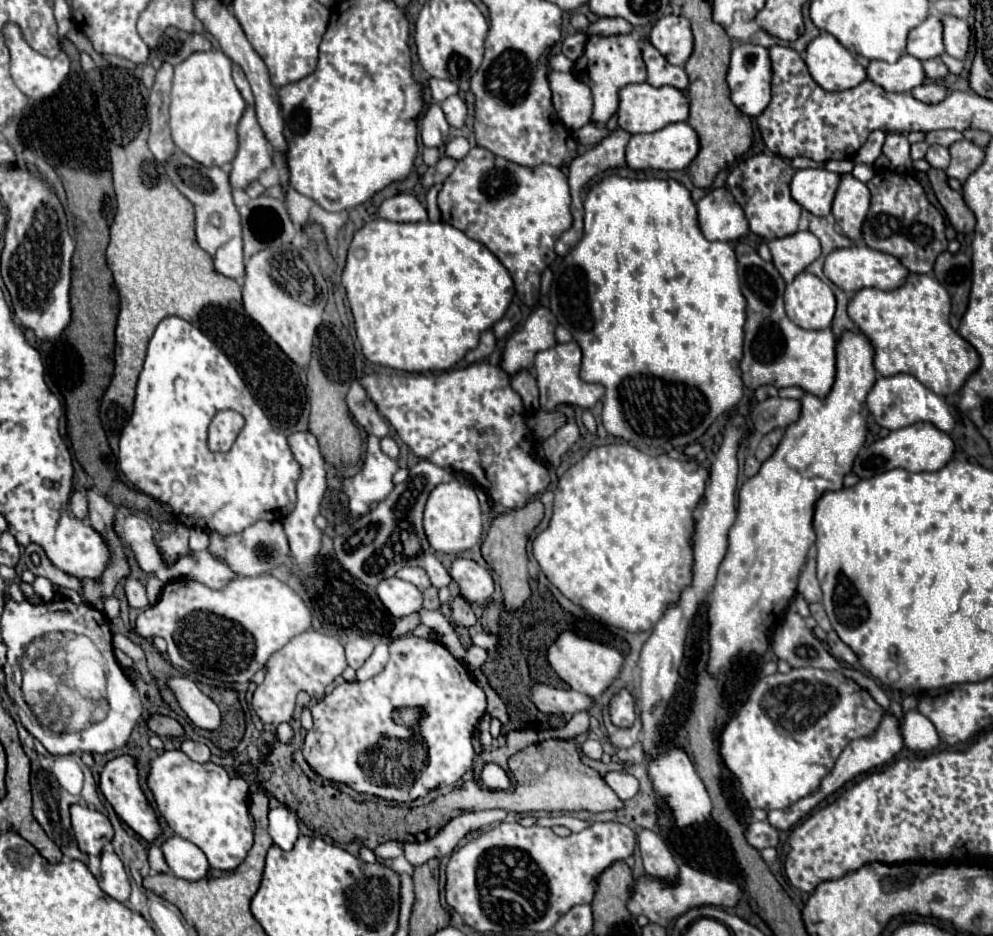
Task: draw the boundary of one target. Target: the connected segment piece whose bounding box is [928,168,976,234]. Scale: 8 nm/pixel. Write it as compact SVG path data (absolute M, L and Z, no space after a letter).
M930 168L928 178L930 178L932 190L934 190L938 202L942 204L942 208L944 208L950 224L954 226L954 230L960 232L960 234L972 234L974 226L976 226L976 218L974 218L972 210L964 204L962 194L948 186L946 172Z

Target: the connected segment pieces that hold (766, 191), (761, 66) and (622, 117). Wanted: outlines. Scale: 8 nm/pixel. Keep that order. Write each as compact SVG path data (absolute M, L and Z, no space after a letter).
M766 154L750 156L738 162L738 166L728 174L726 188L730 190L734 200L742 206L750 230L756 236L764 240L774 240L774 238L794 234L798 230L802 208L790 196L792 176L794 176L794 168L786 160L778 156L766 156Z
M740 44L730 54L730 66L726 82L730 88L732 102L750 118L756 118L770 102L770 54L764 46L758 44Z
M646 82L642 84L628 84L618 94L618 128L626 130L628 134L640 134L640 132L656 132L662 130L662 126L668 126L672 122L684 122L688 120L688 98L680 90L672 86L654 88Z

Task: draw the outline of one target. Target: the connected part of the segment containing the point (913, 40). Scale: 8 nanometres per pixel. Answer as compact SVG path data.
M932 12L920 26L910 30L906 54L918 60L928 60L928 58L940 56L942 52L944 52L942 22L940 22L940 14Z

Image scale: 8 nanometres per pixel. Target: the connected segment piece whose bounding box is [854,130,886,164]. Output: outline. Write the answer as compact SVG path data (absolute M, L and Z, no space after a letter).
M874 130L870 136L868 136L868 140L866 140L866 144L858 150L858 154L854 156L854 162L862 162L862 164L874 164L874 160L882 154L882 144L884 144L884 132L880 132L880 130Z

